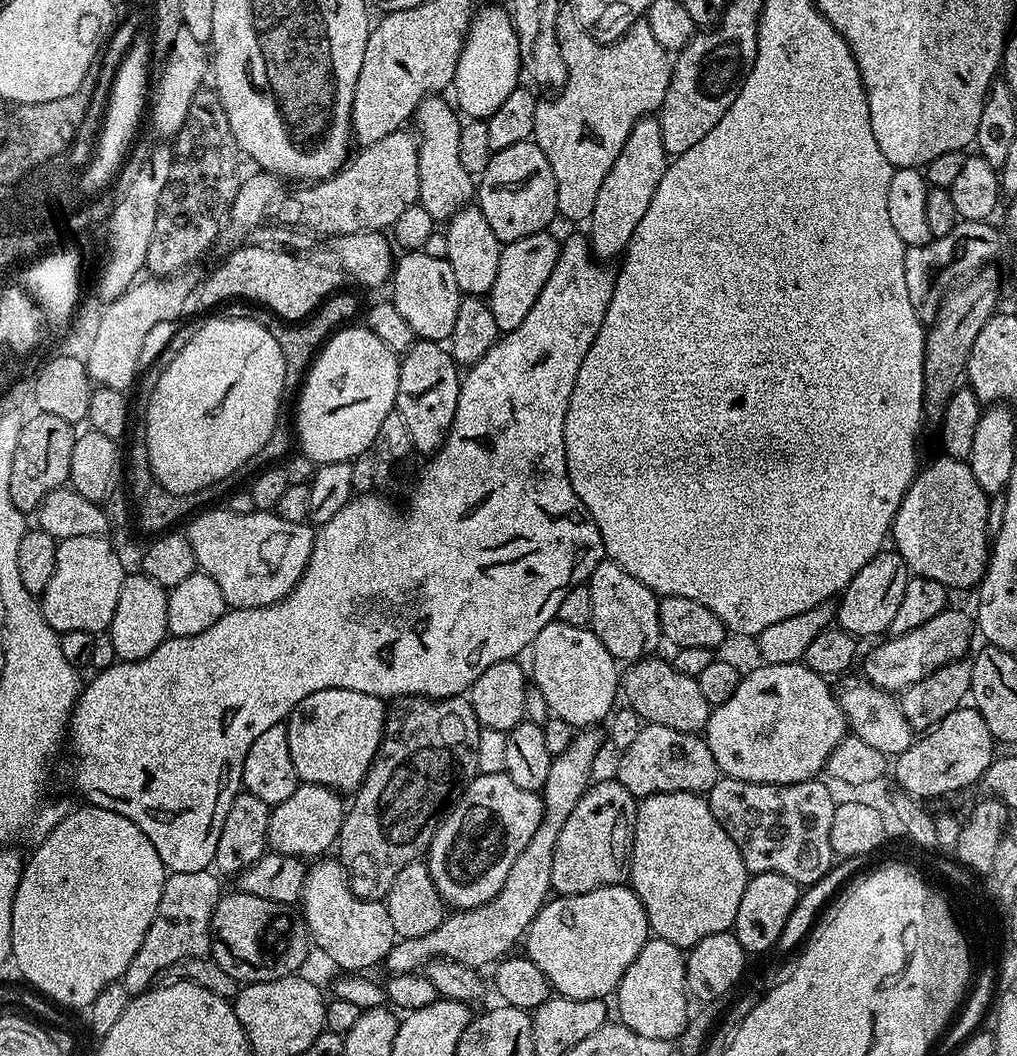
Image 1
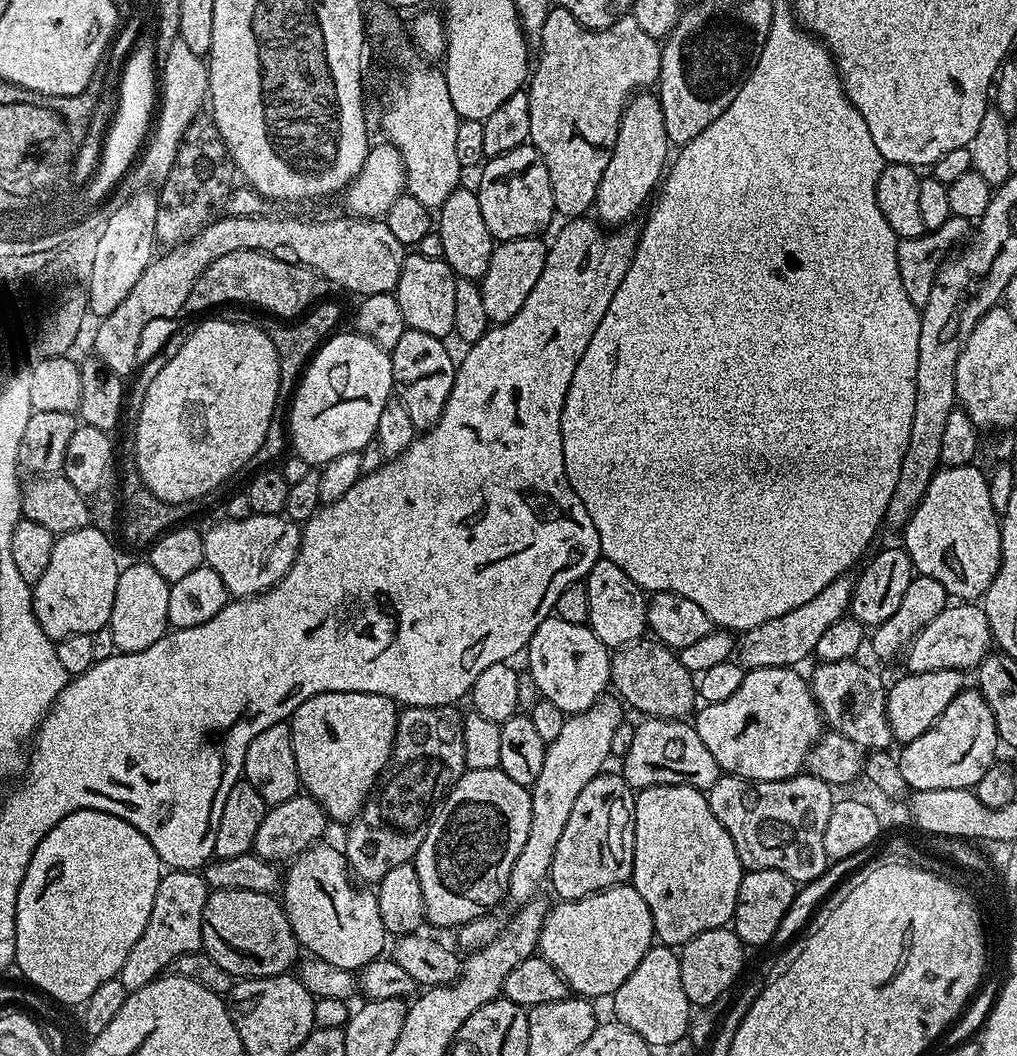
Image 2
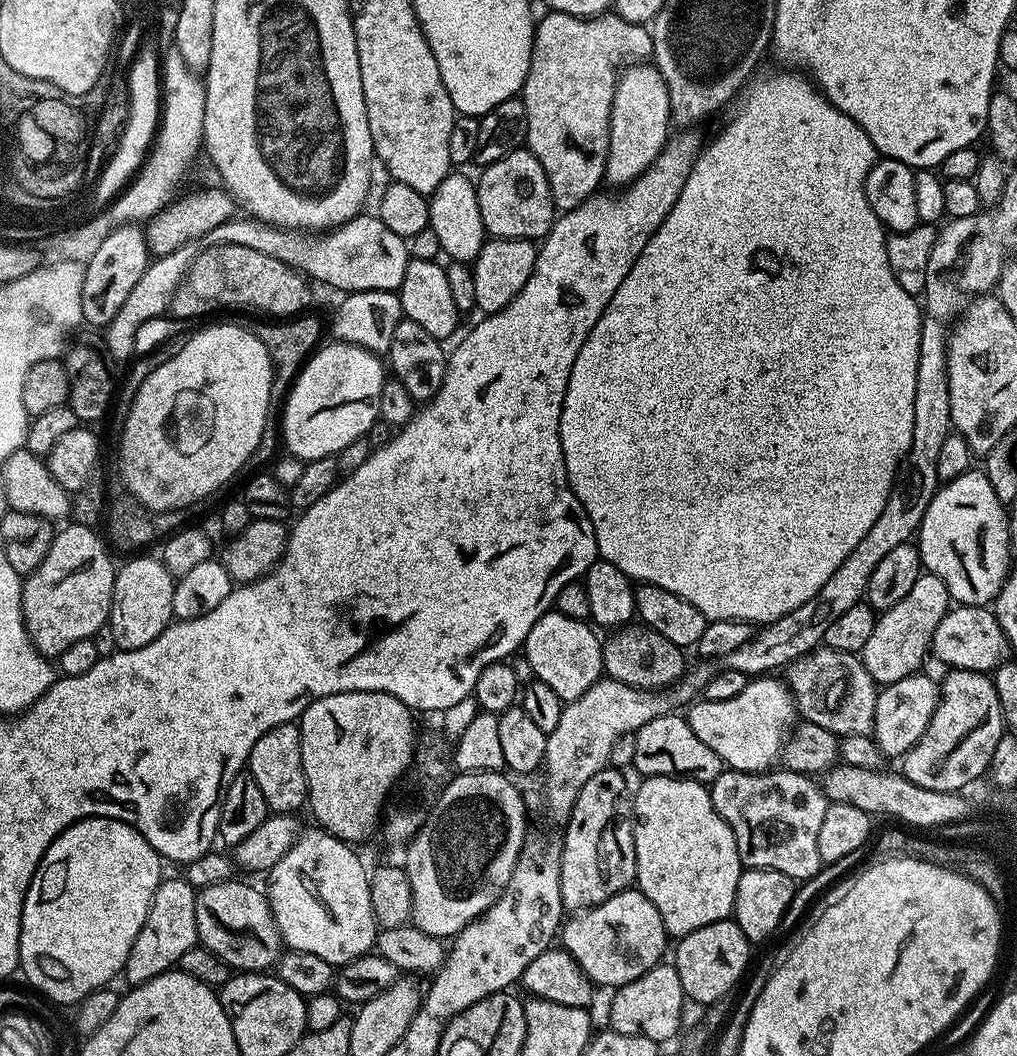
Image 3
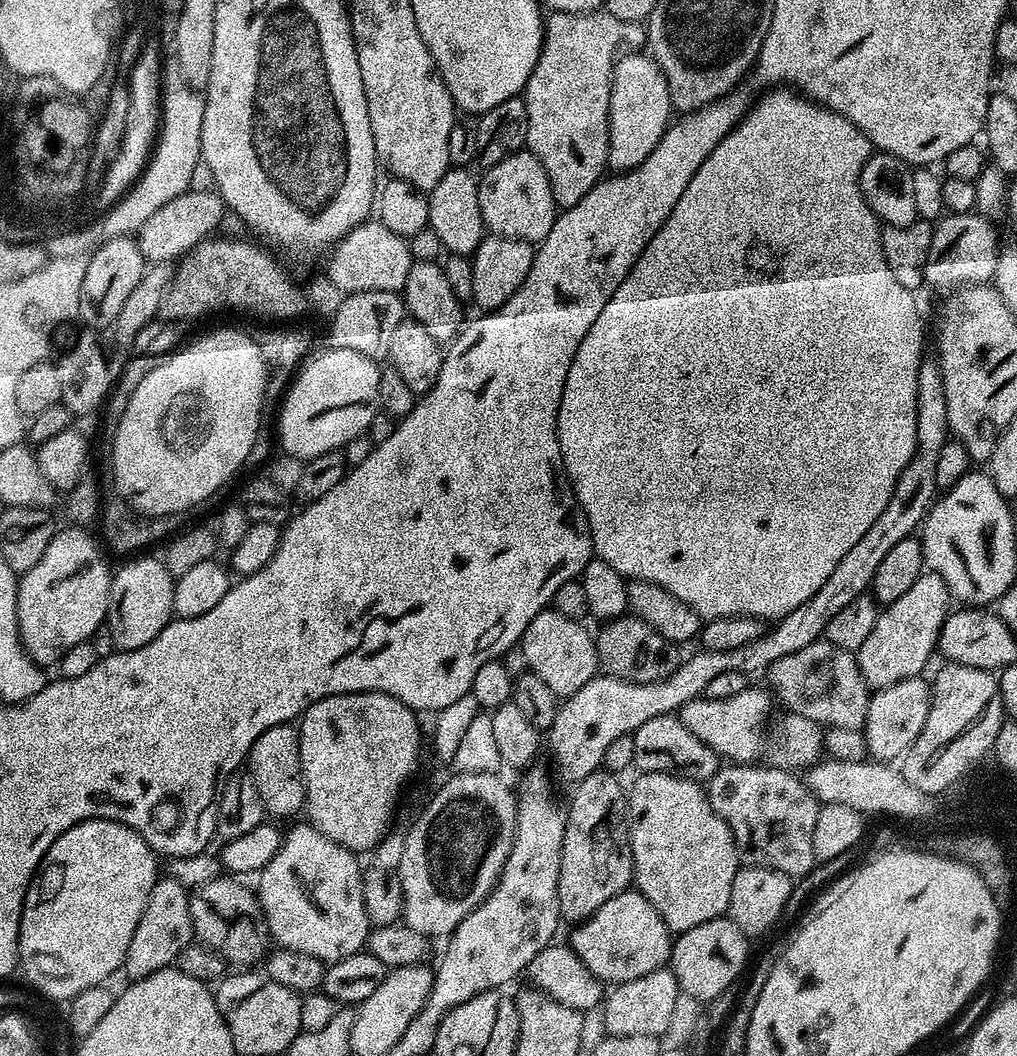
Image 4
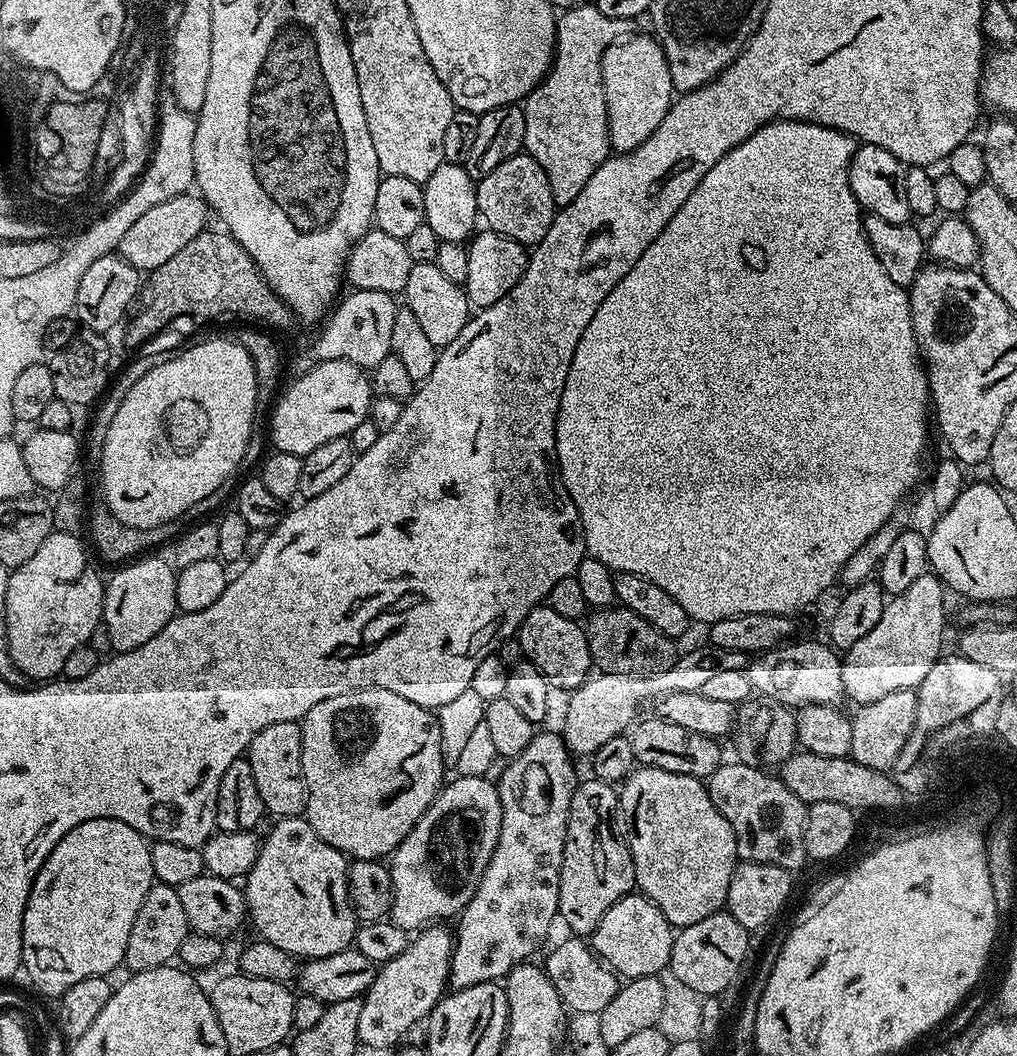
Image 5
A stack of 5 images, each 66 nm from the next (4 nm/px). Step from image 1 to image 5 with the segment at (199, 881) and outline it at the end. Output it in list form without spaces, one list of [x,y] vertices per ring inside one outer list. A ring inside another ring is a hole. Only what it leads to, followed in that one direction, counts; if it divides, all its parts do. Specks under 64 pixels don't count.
[[[159,882],[153,883],[142,902],[142,910],[138,910],[138,918],[134,918],[134,926],[130,926],[123,967],[128,968],[129,973],[134,973],[171,965],[179,957],[179,948],[189,933],[186,910],[182,907],[176,888]]]

